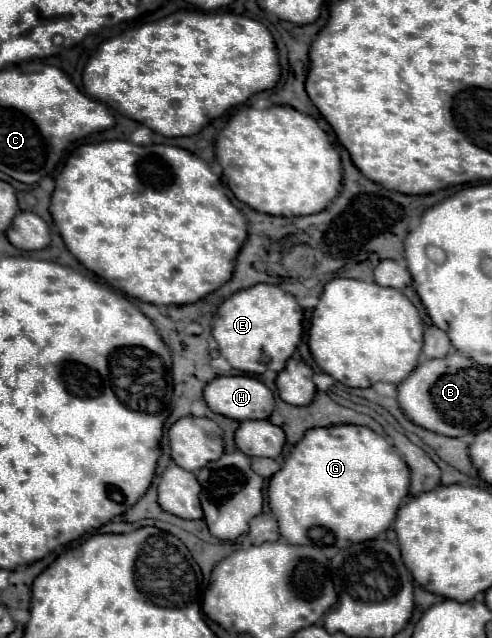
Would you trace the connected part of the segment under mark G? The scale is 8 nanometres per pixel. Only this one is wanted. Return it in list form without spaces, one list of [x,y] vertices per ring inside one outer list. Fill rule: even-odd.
[[[332,425],[324,429],[310,429],[294,451],[286,457],[282,469],[268,483],[268,503],[272,515],[278,521],[280,535],[292,545],[308,543],[310,527],[324,527],[332,531],[335,545],[345,548],[349,545],[374,539],[386,531],[396,517],[402,499],[408,495],[410,469],[398,455],[398,449],[390,445],[382,435],[368,427],[358,425]]]

